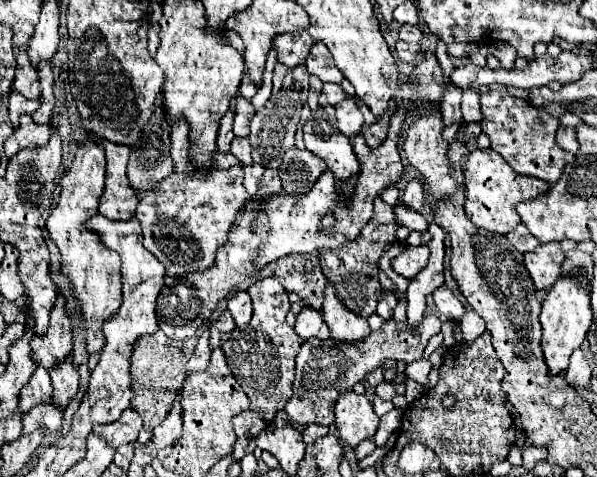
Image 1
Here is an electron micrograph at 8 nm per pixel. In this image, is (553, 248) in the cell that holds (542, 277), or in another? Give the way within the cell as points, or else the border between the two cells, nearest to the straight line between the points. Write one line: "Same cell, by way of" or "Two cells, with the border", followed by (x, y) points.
Same cell, by way of (537, 277)

